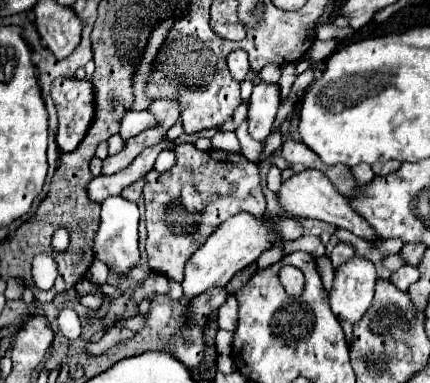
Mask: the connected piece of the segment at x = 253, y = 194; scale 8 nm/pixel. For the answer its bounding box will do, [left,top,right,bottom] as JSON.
[146,144,266,282]

